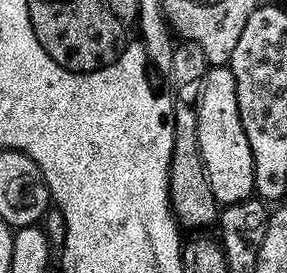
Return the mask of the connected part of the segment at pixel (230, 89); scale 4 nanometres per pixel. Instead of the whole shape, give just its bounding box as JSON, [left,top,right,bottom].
[194,67,254,206]

